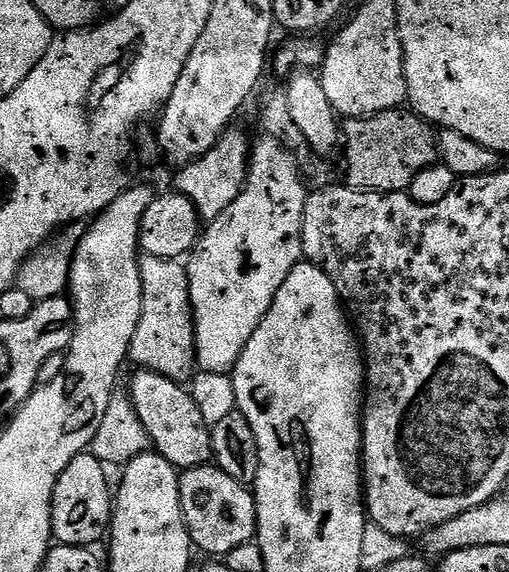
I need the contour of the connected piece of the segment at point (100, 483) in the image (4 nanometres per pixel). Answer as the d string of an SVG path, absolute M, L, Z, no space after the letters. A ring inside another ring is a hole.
M82 454L63 470L53 495L53 535L56 543L96 545L96 540L104 541L113 518L114 493L105 477L106 465L92 454Z

